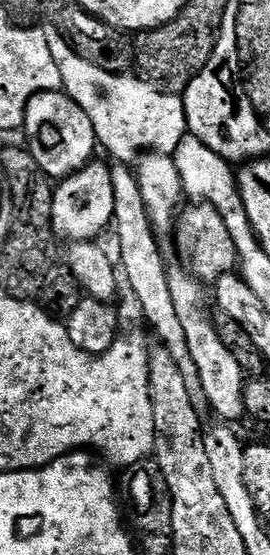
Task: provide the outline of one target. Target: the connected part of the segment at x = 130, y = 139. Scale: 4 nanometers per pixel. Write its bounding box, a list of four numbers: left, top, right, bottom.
[45,27,187,162]

